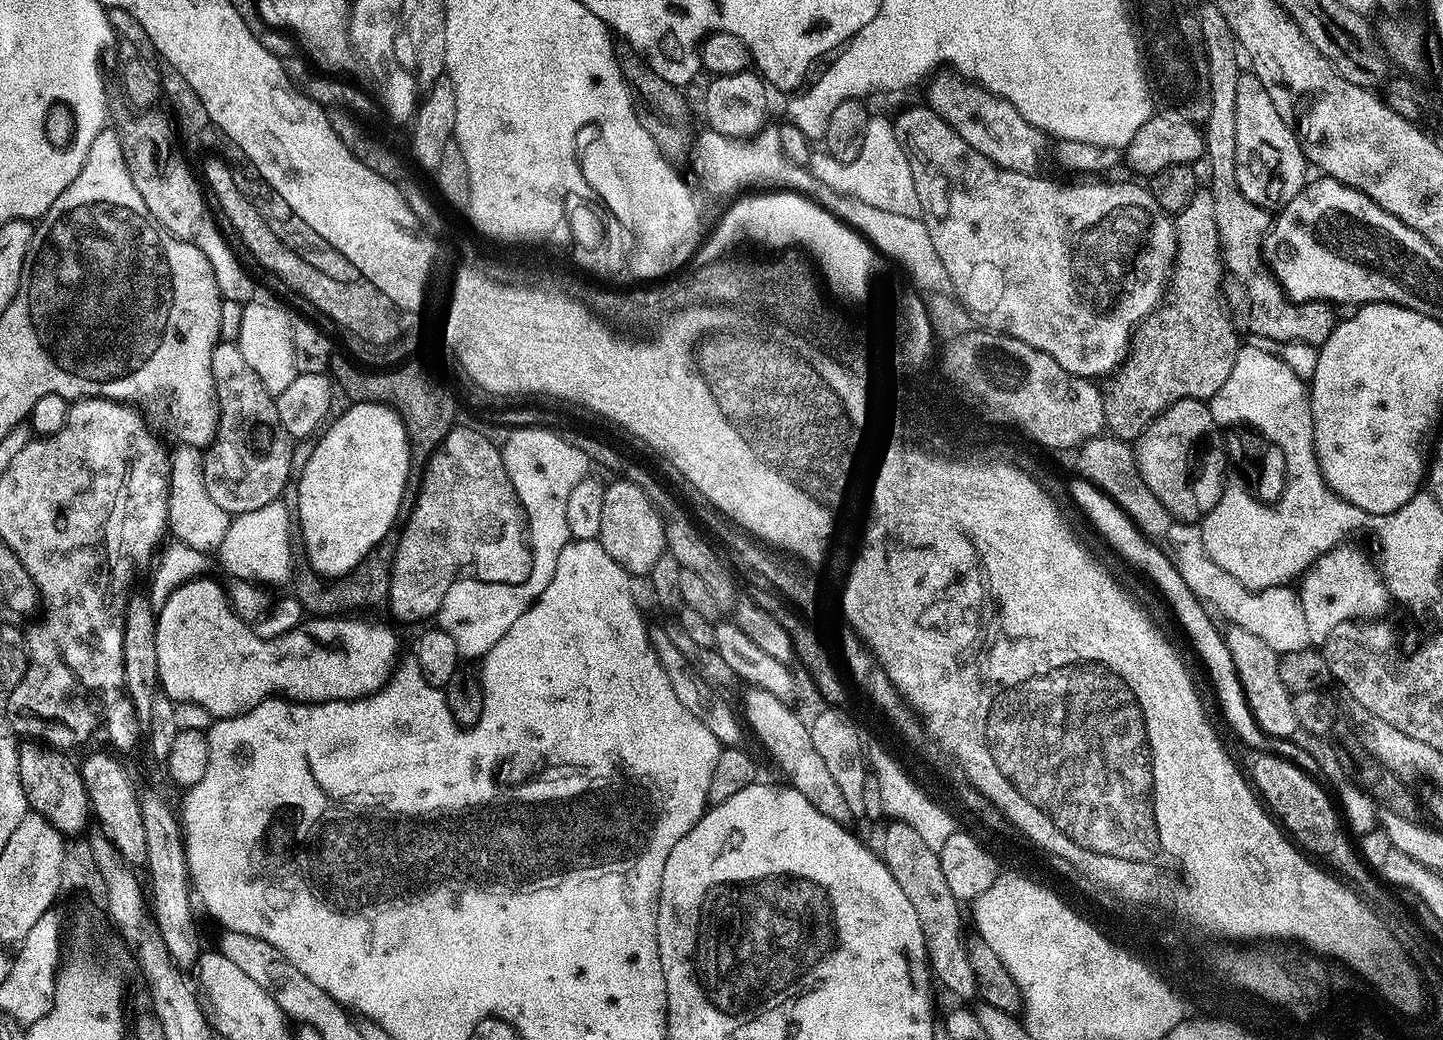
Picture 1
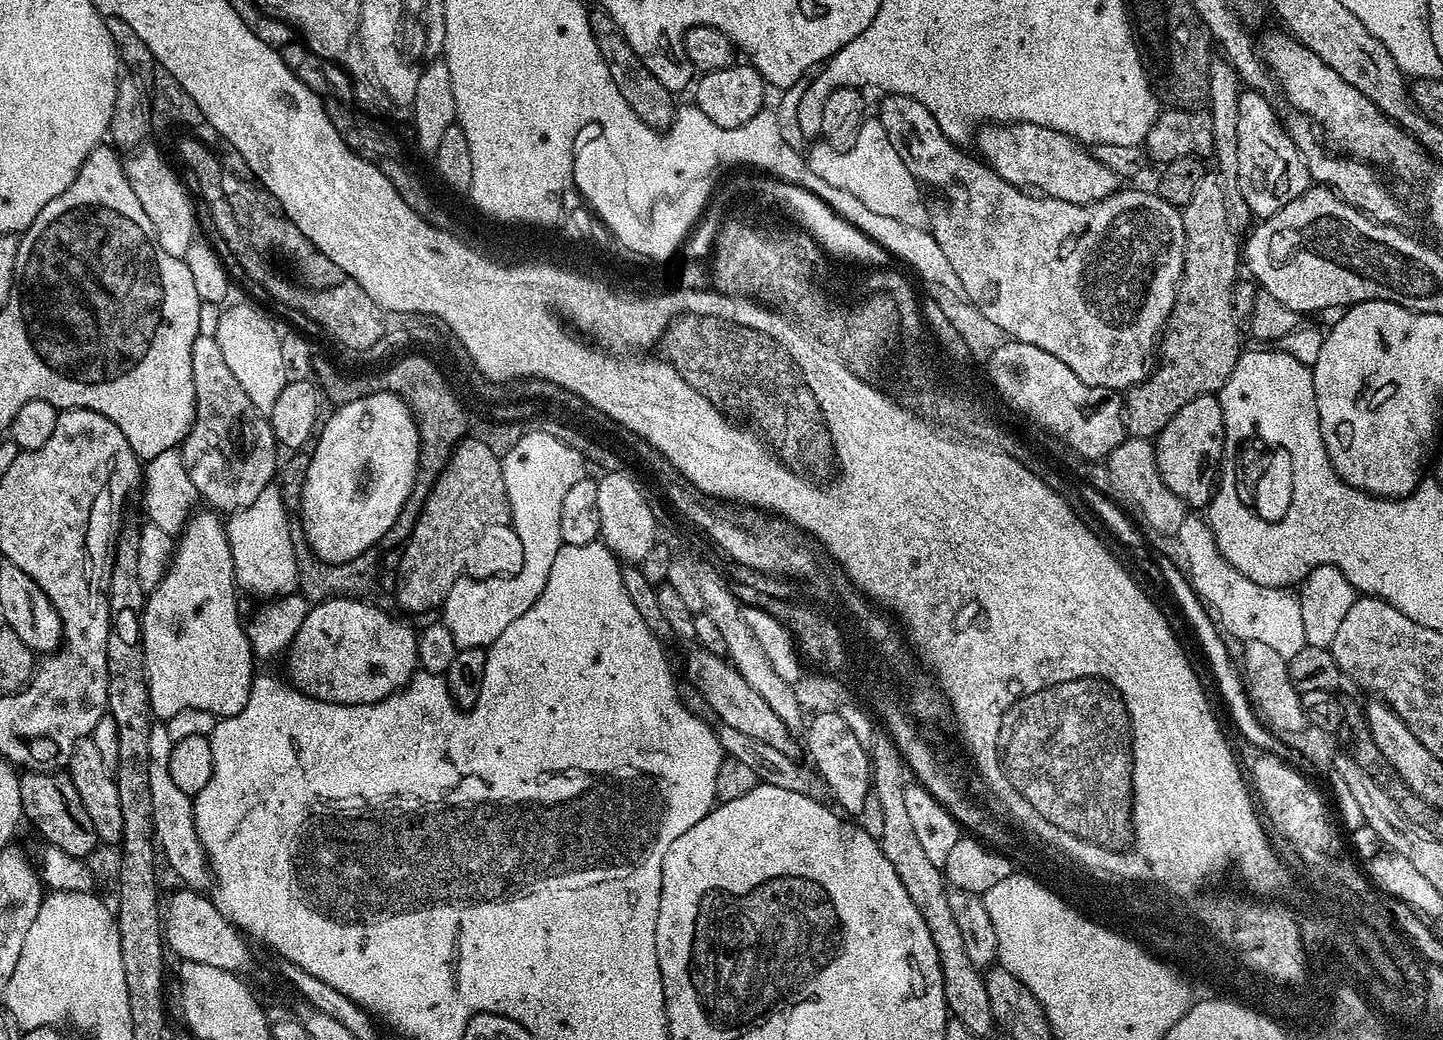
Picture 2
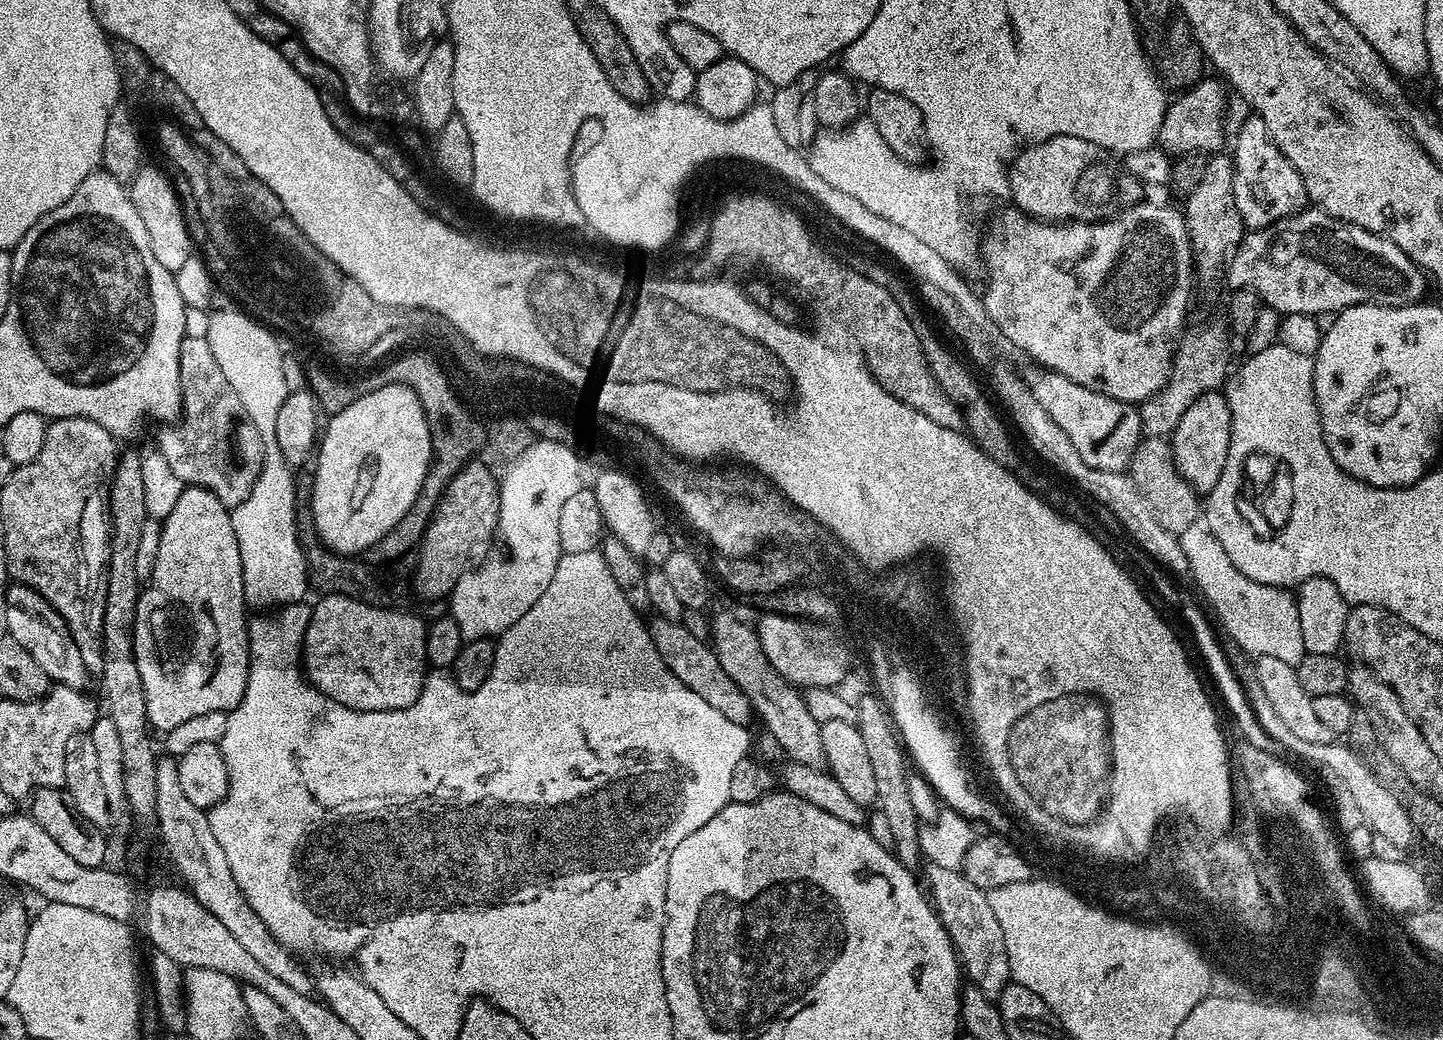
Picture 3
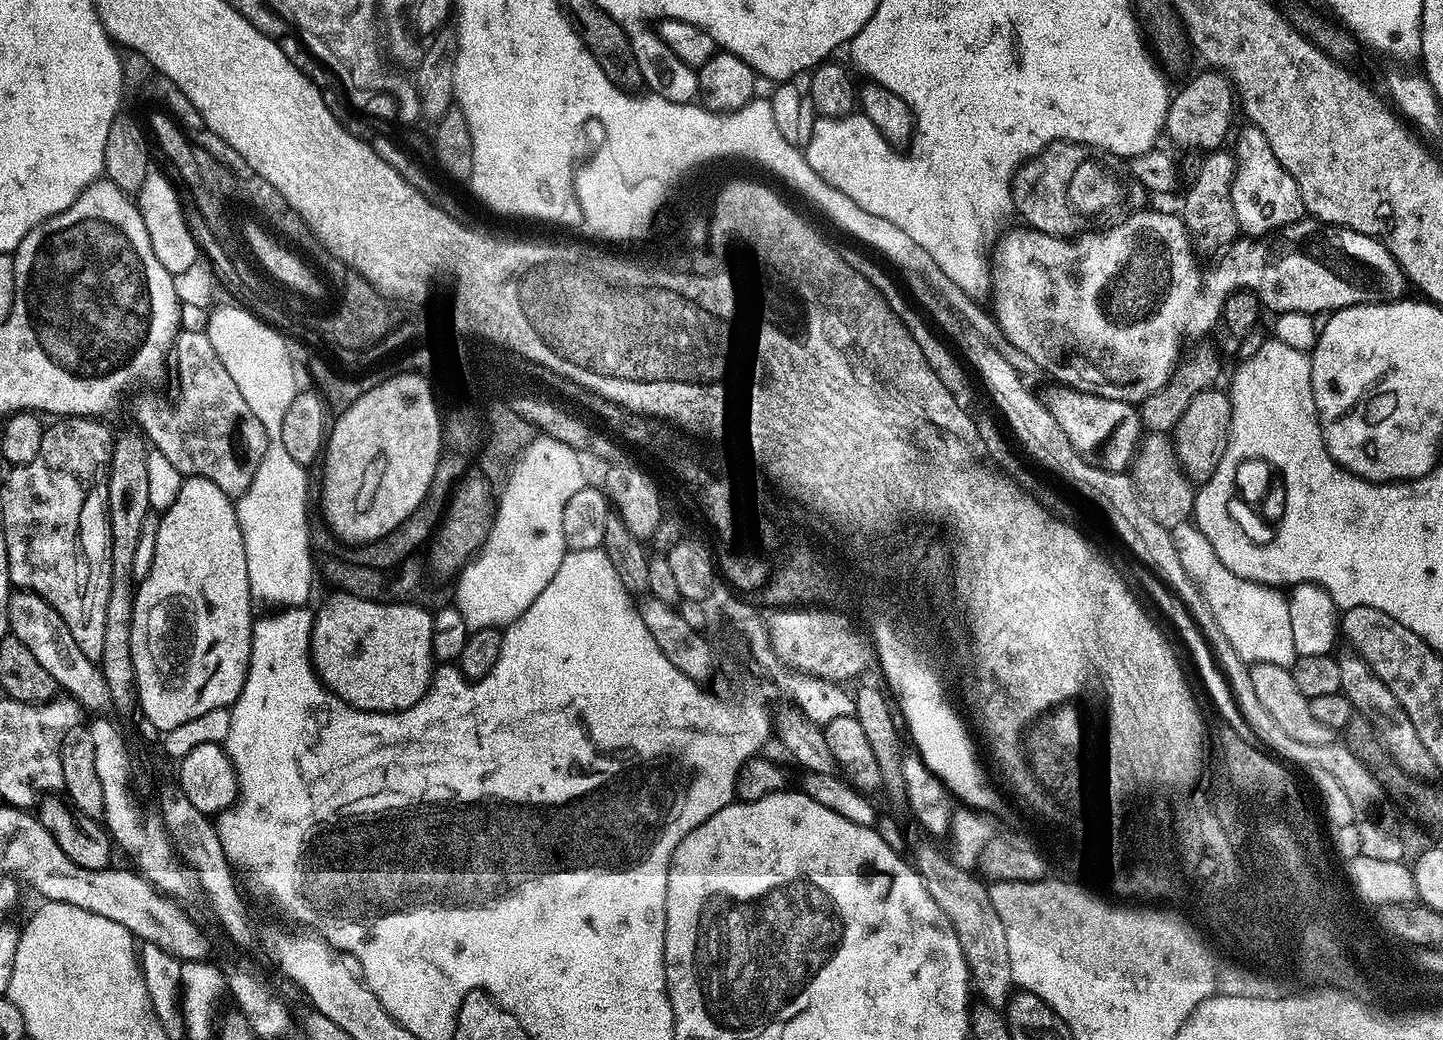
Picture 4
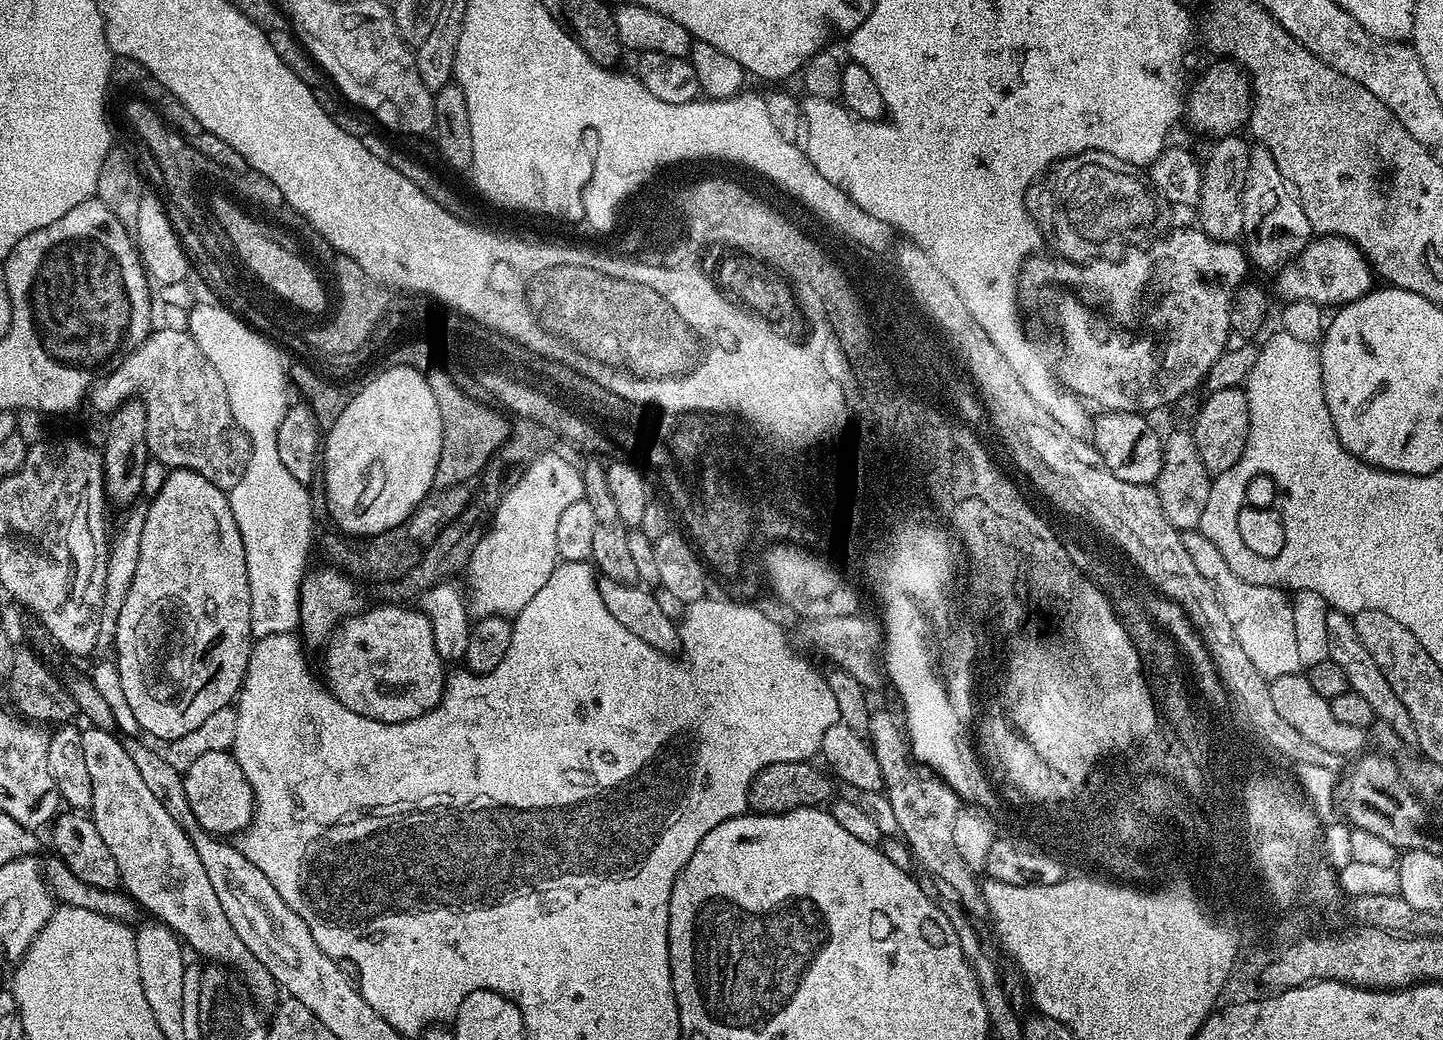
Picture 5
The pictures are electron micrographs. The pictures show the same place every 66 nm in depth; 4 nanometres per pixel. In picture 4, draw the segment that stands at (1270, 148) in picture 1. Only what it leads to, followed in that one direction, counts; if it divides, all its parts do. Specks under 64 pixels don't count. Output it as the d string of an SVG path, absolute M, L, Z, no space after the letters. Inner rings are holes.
M1244 126L1234 147L1236 177L1232 183L1234 214L1240 223L1241 233L1248 238L1264 238L1267 232L1283 230L1305 215L1304 203L1294 178L1284 169L1282 162L1274 158L1270 142L1258 129Z

